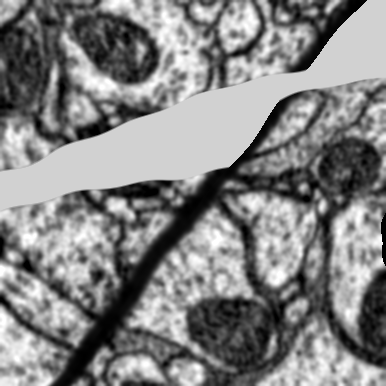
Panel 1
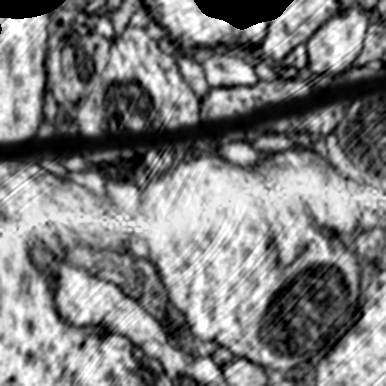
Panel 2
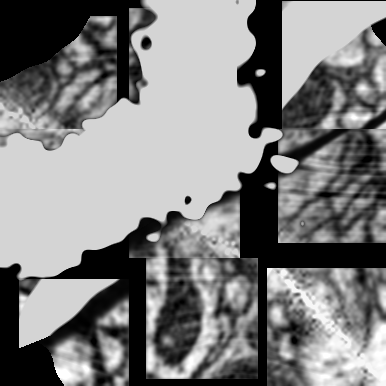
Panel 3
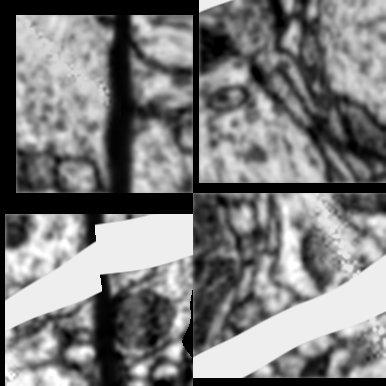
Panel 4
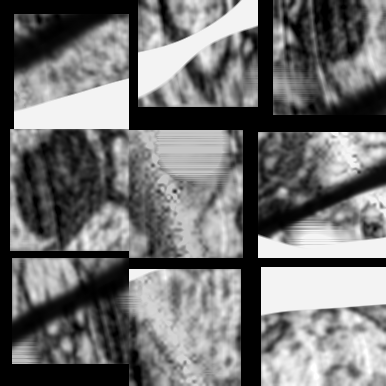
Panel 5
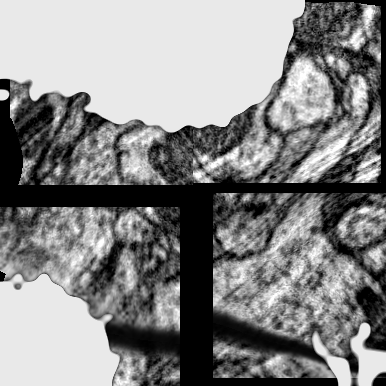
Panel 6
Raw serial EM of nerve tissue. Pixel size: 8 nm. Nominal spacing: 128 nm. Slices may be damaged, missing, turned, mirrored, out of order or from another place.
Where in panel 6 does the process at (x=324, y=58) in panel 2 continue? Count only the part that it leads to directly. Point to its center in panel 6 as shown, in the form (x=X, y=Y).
(x=308, y=96)

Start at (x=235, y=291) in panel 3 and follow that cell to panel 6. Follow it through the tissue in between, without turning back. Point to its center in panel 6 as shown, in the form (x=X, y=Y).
(x=131, y=227)

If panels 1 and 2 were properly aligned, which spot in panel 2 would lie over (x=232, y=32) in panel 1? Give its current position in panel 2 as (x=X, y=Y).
(x=223, y=87)

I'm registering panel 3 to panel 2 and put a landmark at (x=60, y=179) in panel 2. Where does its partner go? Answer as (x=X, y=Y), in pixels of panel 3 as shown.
(x=290, y=343)

